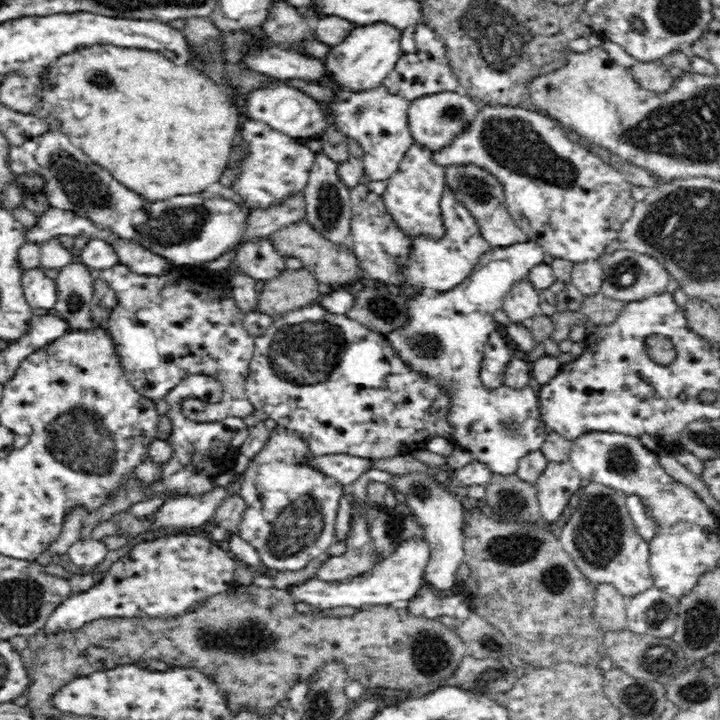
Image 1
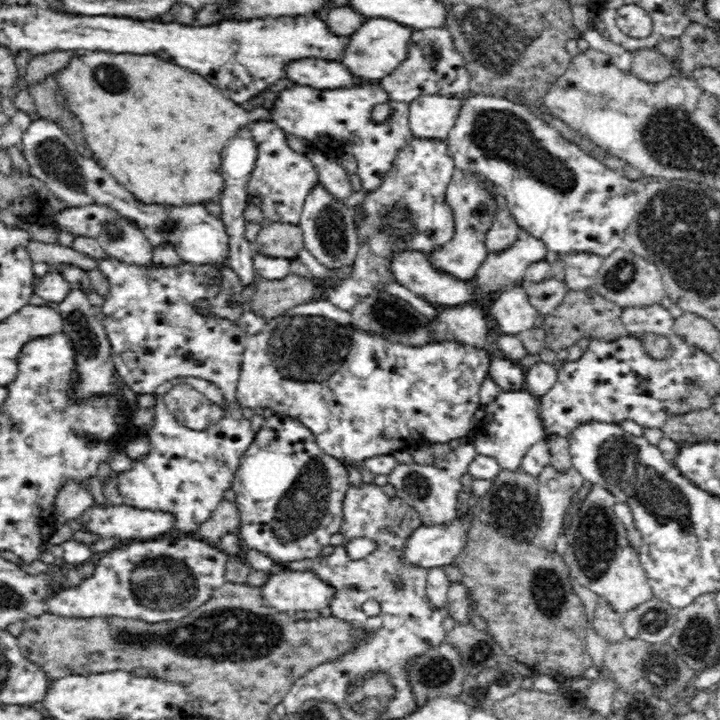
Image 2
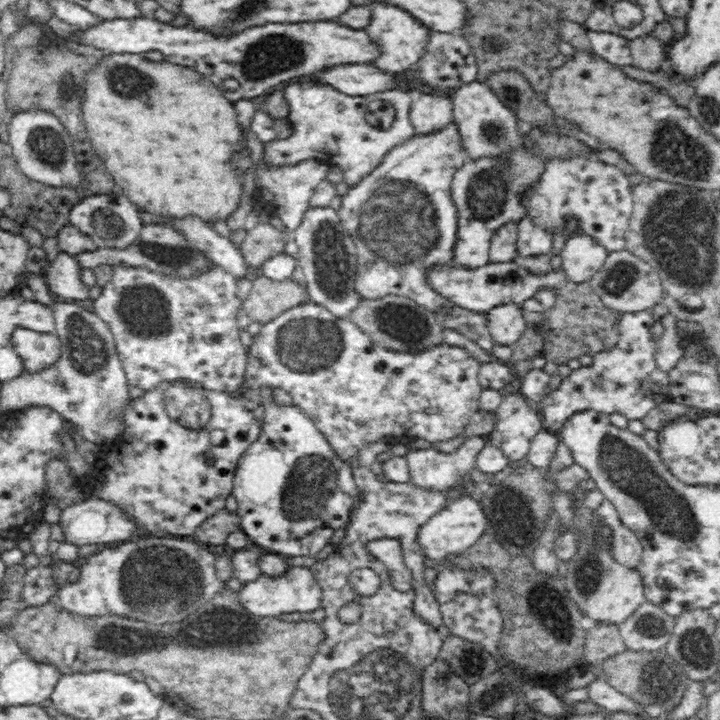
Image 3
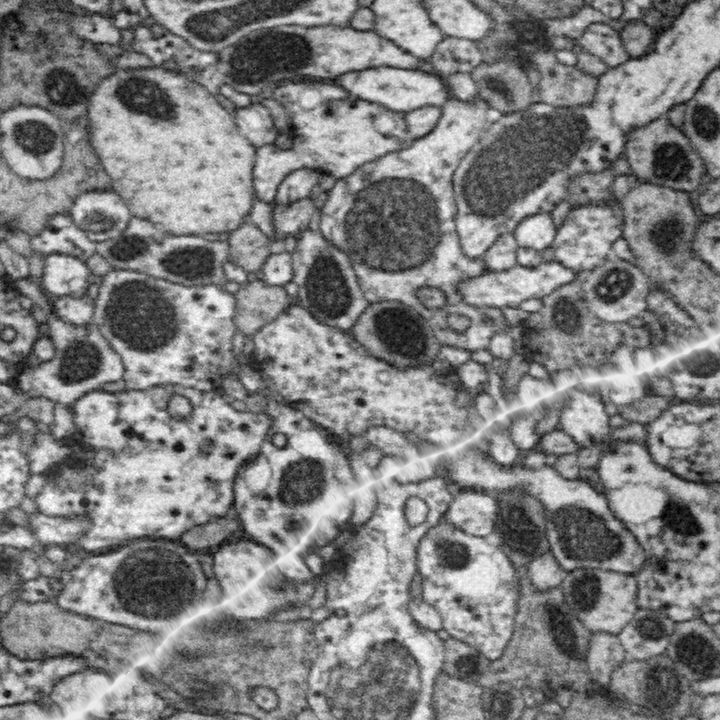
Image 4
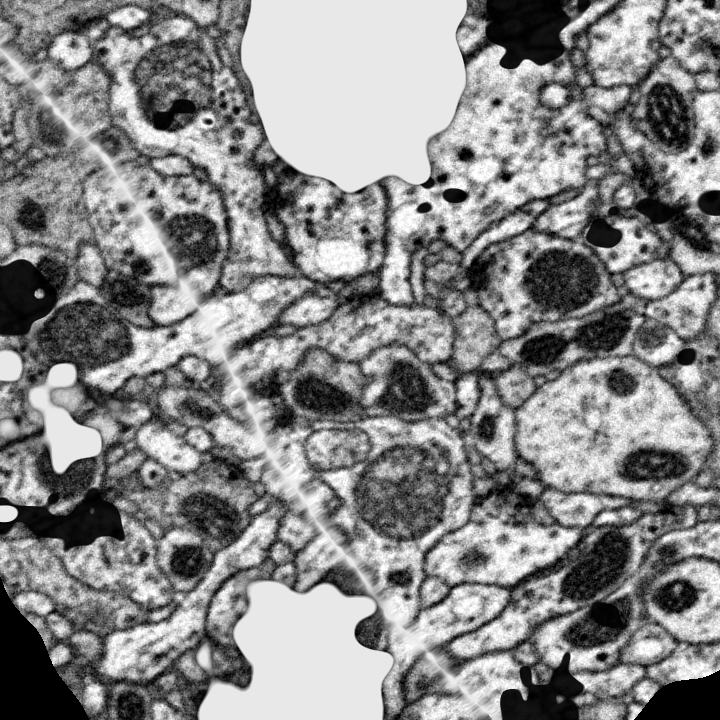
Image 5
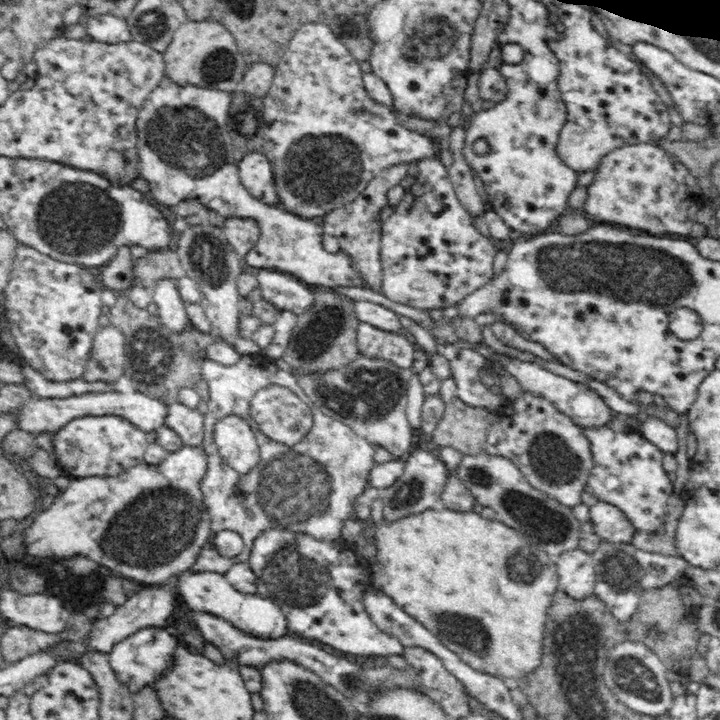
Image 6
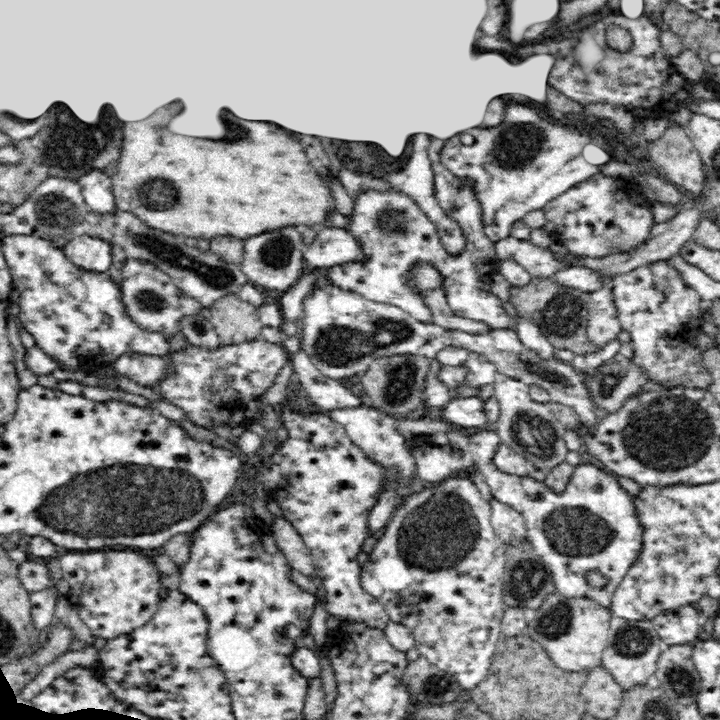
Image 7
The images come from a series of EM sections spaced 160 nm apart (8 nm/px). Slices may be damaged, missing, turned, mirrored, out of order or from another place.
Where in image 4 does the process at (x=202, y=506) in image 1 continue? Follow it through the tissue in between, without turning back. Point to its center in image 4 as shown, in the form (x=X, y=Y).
(x=49, y=532)

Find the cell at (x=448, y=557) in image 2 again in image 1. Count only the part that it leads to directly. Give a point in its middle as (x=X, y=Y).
(x=394, y=581)

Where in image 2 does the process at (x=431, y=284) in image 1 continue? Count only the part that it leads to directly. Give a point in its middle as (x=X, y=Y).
(x=473, y=209)

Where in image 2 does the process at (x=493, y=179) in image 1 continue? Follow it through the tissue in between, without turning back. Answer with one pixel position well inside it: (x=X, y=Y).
(x=503, y=232)

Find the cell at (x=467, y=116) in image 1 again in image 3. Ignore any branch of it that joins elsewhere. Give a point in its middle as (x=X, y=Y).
(x=431, y=111)

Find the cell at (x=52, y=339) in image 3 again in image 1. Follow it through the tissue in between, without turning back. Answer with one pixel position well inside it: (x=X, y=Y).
(x=70, y=432)

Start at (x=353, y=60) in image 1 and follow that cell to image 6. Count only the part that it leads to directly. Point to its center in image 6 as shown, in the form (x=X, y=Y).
(x=209, y=700)

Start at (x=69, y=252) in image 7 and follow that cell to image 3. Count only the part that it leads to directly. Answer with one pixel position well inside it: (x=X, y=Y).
(x=65, y=276)

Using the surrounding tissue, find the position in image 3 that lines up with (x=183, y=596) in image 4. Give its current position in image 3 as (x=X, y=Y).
(x=187, y=593)

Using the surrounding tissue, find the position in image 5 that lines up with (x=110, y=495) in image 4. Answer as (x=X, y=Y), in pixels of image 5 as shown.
(x=490, y=111)

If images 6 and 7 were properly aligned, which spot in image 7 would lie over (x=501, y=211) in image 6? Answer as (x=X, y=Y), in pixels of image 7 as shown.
(x=256, y=537)

